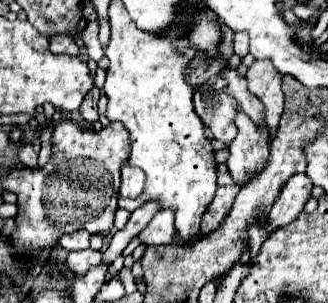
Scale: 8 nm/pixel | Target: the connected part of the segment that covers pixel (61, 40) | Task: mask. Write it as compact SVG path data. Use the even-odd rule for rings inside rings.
M54 35L54 37L50 37L50 51L56 53L56 55L64 53L64 55L70 55L70 57L74 57L74 55L78 57L78 45L68 35Z

